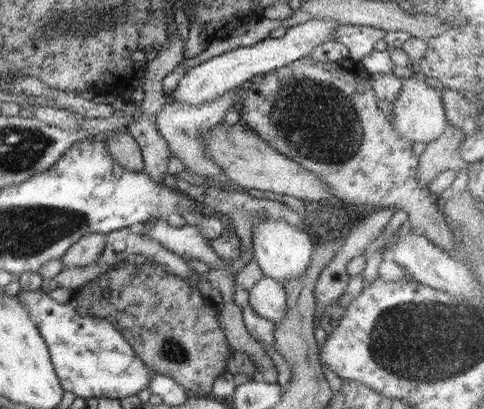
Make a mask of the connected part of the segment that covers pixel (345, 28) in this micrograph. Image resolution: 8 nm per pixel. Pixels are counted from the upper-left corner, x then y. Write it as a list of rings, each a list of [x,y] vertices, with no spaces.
[[[343,24],[336,29],[332,40],[339,41],[348,47],[350,57],[359,63],[362,57],[373,51],[377,41],[383,39],[385,35],[385,31],[372,26]]]

